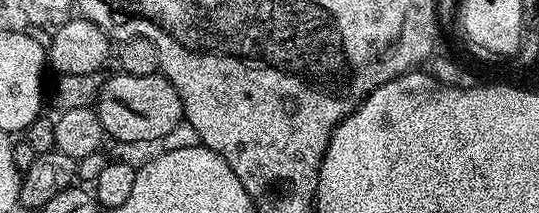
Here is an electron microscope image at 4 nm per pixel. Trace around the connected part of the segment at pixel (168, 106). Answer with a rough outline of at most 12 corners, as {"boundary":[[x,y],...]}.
{"boundary":[[118,71],[96,102],[107,138],[161,142],[183,121],[158,73]]}

